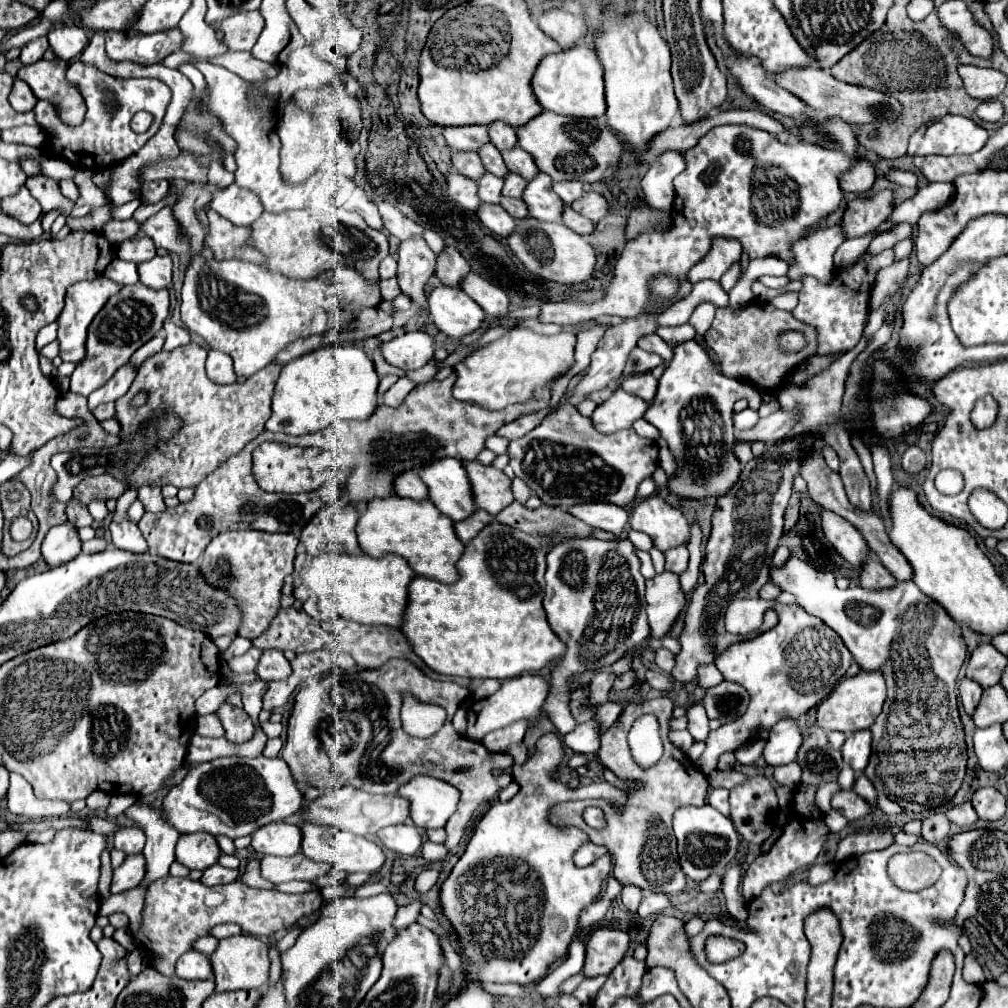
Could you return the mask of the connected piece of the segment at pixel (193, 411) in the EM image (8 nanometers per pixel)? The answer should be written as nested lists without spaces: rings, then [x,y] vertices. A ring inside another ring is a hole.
[[[195,343],[175,351],[159,351],[139,367],[129,391],[115,401],[115,419],[121,425],[119,437],[123,439],[131,433],[139,433],[143,425],[163,417],[163,413],[175,415],[183,421],[183,427],[169,441],[147,449],[143,461],[131,471],[127,485],[135,485],[135,489],[139,485],[195,487],[207,473],[217,469],[219,463],[239,453],[247,441],[263,431],[263,425],[271,415],[271,393],[281,367],[267,365],[245,383],[215,385],[205,375],[205,359],[207,349]],[[155,365],[161,365],[161,369],[155,369]],[[141,389],[149,391],[149,399],[143,407],[133,409],[129,401]]]

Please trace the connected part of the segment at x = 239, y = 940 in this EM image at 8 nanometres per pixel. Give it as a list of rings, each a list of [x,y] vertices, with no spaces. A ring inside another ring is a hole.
[[[233,935],[219,941],[217,949],[209,955],[215,977],[215,991],[235,991],[235,989],[259,989],[269,979],[269,945],[253,935]]]

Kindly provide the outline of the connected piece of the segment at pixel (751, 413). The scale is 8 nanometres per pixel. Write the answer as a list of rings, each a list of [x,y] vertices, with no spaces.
[[[747,407],[745,411],[741,411],[741,413],[737,413],[737,415],[735,415],[735,429],[737,429],[737,431],[751,429],[757,421],[759,421],[759,413],[757,413],[755,409]]]

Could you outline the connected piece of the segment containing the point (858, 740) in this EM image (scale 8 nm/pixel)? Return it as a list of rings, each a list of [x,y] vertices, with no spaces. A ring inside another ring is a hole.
[[[863,729],[863,731],[855,731],[847,737],[843,749],[843,761],[859,775],[863,773],[863,769],[867,767],[869,755],[871,755],[871,731]]]

